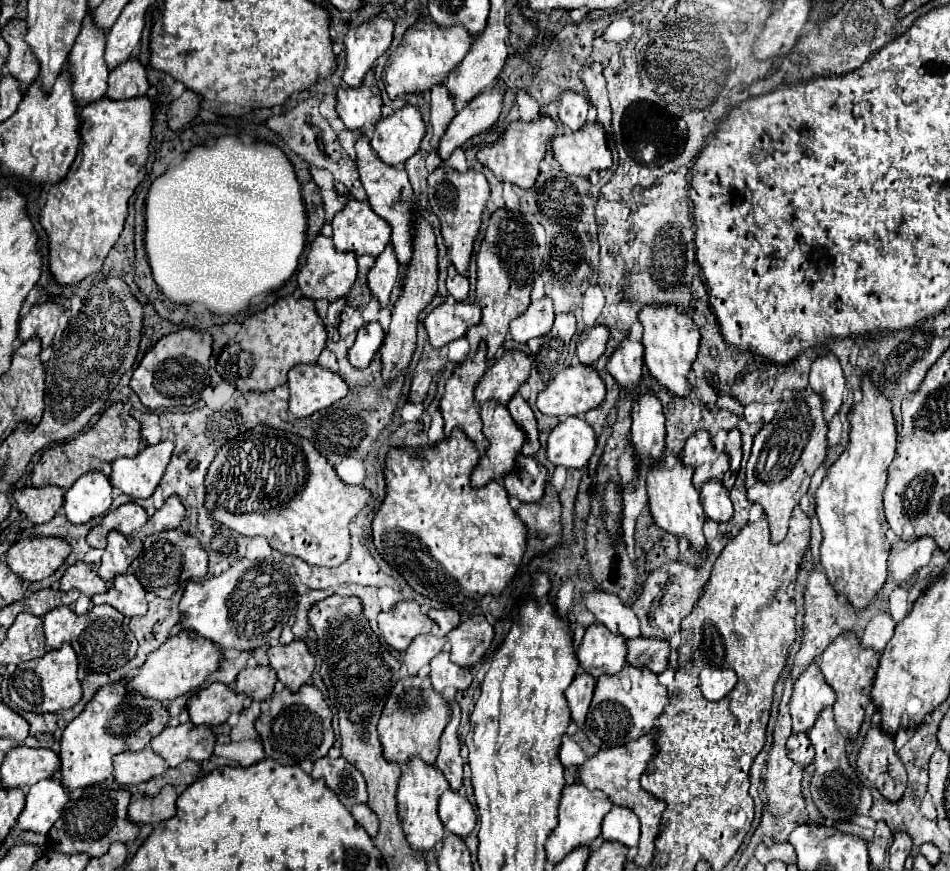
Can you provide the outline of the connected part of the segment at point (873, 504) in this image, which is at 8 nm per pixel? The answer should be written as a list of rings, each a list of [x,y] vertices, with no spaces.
[[[862,376],[862,400],[850,408],[848,422],[848,446],[828,468],[816,490],[816,516],[824,532],[820,558],[830,586],[856,610],[864,610],[888,578],[886,560],[890,544],[886,538],[888,522],[884,518],[882,494],[886,488],[888,466],[896,450],[896,420],[892,416],[892,402],[874,388],[868,376]]]

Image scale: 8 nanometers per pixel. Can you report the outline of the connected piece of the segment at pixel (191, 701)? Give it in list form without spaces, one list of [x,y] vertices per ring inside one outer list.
[[[214,682],[188,698],[190,720],[194,724],[220,726],[228,720],[230,714],[242,712],[244,698],[246,698],[244,694],[232,692],[226,684]]]

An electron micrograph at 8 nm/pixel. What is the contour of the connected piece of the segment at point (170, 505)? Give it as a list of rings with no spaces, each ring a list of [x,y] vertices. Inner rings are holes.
[[[170,496],[170,498],[166,498],[164,506],[160,510],[156,510],[156,514],[150,516],[148,522],[136,532],[136,536],[146,538],[146,536],[150,536],[154,532],[178,528],[180,522],[184,520],[184,514],[186,514],[186,510],[184,510],[182,502],[178,500],[178,496]]]

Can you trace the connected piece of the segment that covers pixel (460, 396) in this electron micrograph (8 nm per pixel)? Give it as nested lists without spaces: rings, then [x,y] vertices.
[[[478,348],[478,352],[476,352],[474,358],[466,358],[464,362],[456,364],[452,376],[450,376],[448,382],[446,382],[444,396],[442,396],[442,400],[440,400],[440,410],[442,410],[442,416],[444,416],[446,434],[450,434],[450,430],[458,426],[458,428],[464,430],[464,434],[466,434],[472,442],[480,444],[482,448],[488,446],[488,440],[486,440],[484,434],[482,434],[482,420],[480,420],[480,414],[478,414],[478,410],[476,410],[474,388],[476,388],[476,384],[480,382],[480,378],[482,378],[482,374],[486,372],[486,368],[488,368],[488,366],[486,366],[486,348]]]

